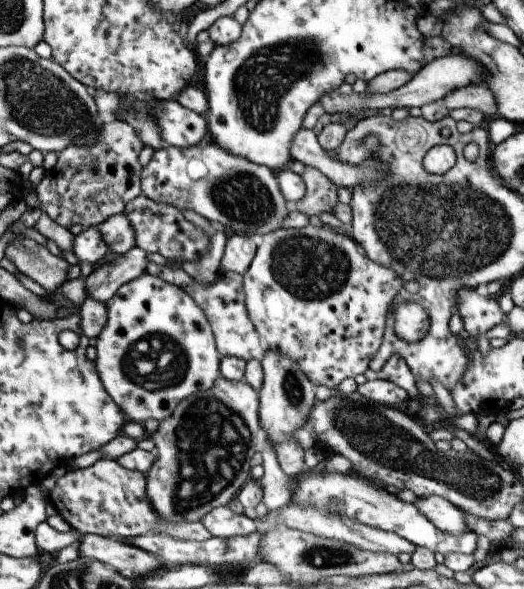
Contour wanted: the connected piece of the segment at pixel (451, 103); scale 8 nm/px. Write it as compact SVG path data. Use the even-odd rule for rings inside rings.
M469 84L454 89L442 99L442 102L449 111L457 108L471 108L480 111L487 119L498 116L492 91L483 84Z

